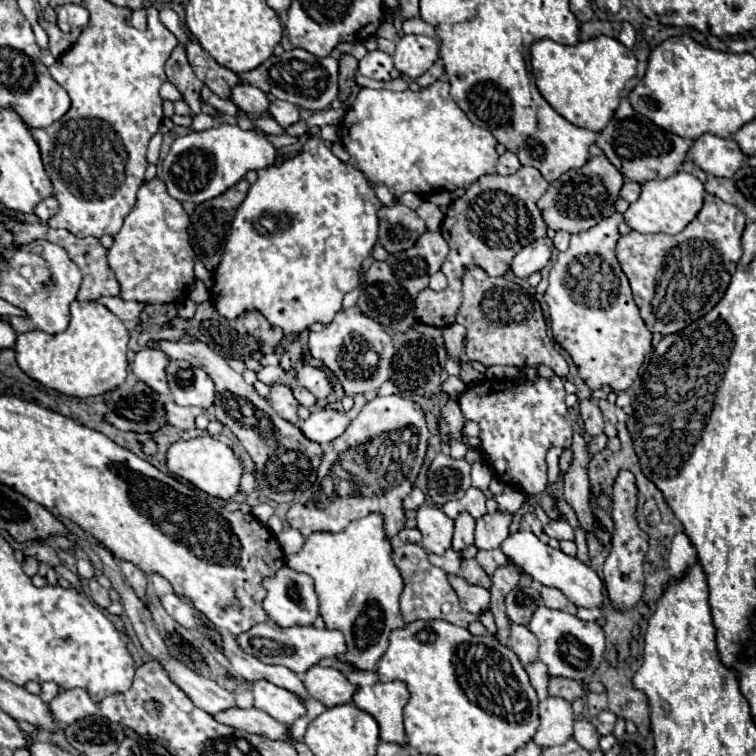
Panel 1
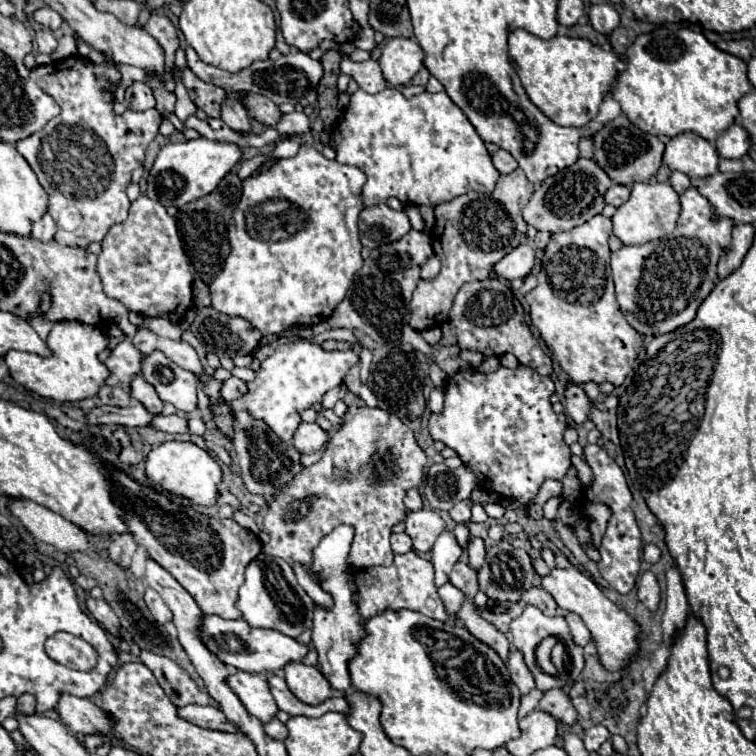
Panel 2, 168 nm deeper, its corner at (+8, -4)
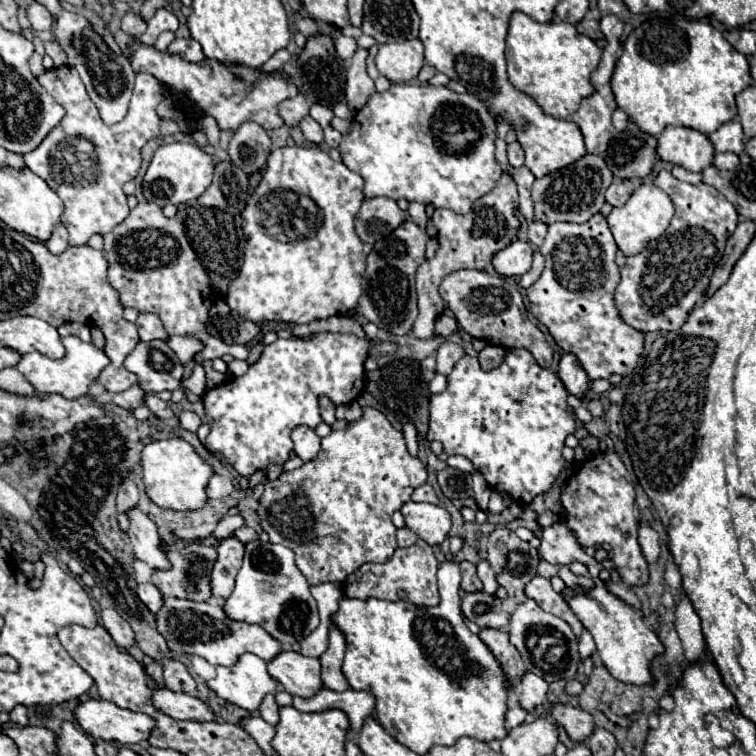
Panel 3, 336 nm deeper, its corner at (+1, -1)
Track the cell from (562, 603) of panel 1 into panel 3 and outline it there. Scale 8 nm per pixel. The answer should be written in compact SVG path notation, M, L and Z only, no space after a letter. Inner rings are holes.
M535 576L527 586L525 586L525 594L529 598L533 598L545 612L551 612L555 616L559 616L561 620L565 620L573 634L577 636L577 642L581 638L581 632L583 632L583 624L579 622L579 618L573 614L573 610L569 608L569 604L563 600L561 594L557 594L553 588L551 588L551 582L543 576Z

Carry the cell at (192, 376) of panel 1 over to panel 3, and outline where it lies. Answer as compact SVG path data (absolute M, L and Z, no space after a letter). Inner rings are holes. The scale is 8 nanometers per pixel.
M141 340L125 360L125 368L133 372L139 382L145 382L149 392L173 392L181 388L179 382L183 378L183 364L163 340Z

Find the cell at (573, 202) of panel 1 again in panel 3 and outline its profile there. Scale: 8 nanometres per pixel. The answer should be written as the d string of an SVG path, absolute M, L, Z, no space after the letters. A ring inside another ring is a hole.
M585 154L581 160L551 172L543 178L537 178L531 186L531 198L535 202L535 216L545 224L555 222L587 222L599 208L605 204L605 190L613 180L611 170L607 168L605 160L595 154Z

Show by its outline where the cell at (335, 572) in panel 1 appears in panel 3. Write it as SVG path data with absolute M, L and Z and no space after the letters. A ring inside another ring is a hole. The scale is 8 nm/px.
M337 628L329 630L329 648L321 654L321 682L325 688L343 692L347 690L347 680L341 674L341 662L345 654L345 638Z

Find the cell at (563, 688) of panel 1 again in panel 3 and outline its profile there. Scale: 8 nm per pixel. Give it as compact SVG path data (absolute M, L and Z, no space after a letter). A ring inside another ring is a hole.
M557 704L551 710L553 718L565 728L567 736L573 742L585 742L591 732L595 730L593 724L593 716L581 708L573 708L573 706L565 706L565 704Z

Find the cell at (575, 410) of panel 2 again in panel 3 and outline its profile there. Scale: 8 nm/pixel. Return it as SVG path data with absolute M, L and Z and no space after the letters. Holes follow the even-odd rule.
M563 354L561 360L559 360L559 370L557 370L559 378L563 380L565 388L577 396L577 398L583 398L583 394L589 390L589 378L587 378L587 372L583 370L581 362L575 358L575 354Z

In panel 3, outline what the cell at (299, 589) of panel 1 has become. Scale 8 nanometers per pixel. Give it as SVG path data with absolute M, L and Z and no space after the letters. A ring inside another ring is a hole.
M253 540L245 544L243 566L237 572L235 588L223 604L225 616L249 624L259 624L269 636L291 650L295 642L301 642L319 626L317 602L309 592L309 584L295 566L291 550L281 544Z

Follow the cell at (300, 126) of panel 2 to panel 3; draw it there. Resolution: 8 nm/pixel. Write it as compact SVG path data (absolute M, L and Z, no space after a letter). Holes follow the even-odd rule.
M311 116L303 118L303 122L299 124L299 128L303 130L303 134L305 134L305 138L309 142L313 142L313 144L321 144L323 142L323 128Z

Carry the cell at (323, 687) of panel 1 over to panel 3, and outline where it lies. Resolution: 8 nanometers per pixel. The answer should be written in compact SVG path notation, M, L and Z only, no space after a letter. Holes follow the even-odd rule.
M283 650L273 660L269 660L267 672L291 696L309 698L323 688L319 660L307 658L293 650Z

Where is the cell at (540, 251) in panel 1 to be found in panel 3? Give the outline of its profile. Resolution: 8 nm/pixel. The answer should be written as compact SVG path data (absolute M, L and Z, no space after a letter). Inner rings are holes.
M515 240L493 254L493 268L501 276L523 276L531 268L533 248L527 242Z

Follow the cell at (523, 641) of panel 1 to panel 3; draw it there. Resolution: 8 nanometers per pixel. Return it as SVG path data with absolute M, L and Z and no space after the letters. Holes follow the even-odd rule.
M527 672L527 674L523 676L523 680L519 682L519 686L513 688L513 694L517 696L519 706L521 706L523 710L533 712L537 706L541 706L541 704L547 700L547 698L545 698L547 686L549 686L549 684L547 684L543 678L537 678L535 674Z

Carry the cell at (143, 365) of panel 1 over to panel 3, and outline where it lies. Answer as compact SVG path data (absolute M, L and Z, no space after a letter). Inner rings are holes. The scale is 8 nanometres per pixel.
M155 394L145 396L145 404L147 404L147 408L149 408L157 418L173 418L173 416L175 416L173 410L169 408L169 404L163 402L163 400L159 400Z

